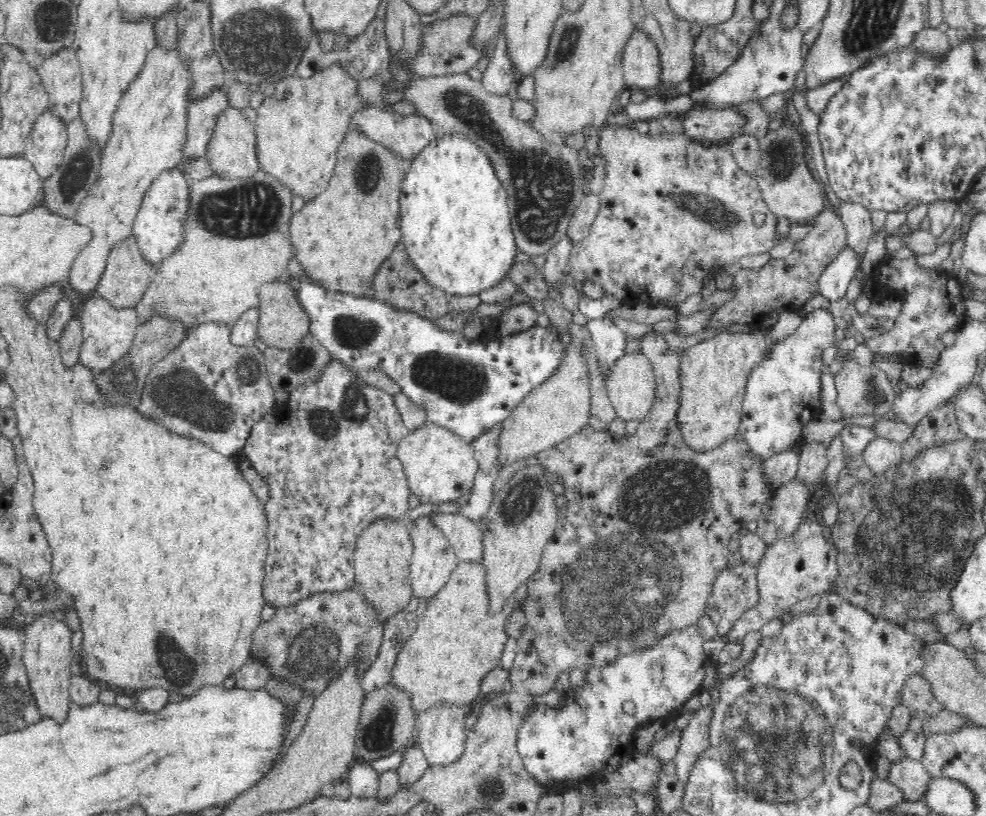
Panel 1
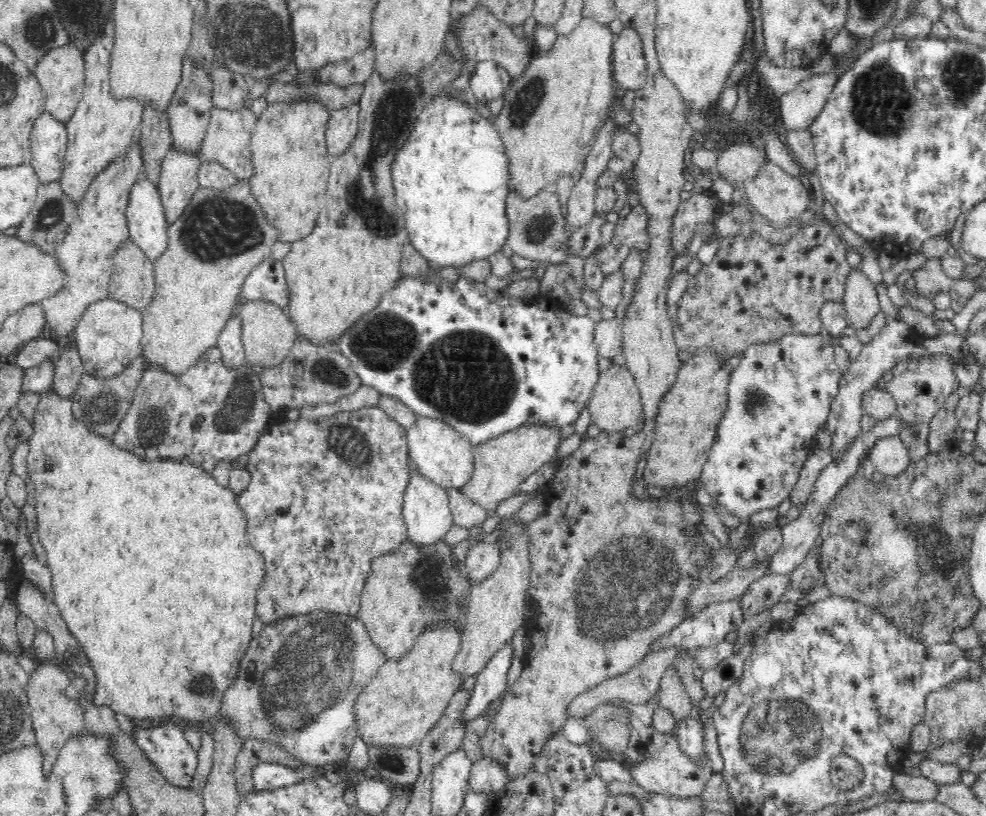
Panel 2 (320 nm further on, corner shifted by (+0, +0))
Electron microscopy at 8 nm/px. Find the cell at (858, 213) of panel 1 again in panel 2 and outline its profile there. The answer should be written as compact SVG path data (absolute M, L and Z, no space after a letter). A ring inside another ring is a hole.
M861 267L850 268L845 278L842 303L852 326L862 329L880 312L876 285L864 274Z

